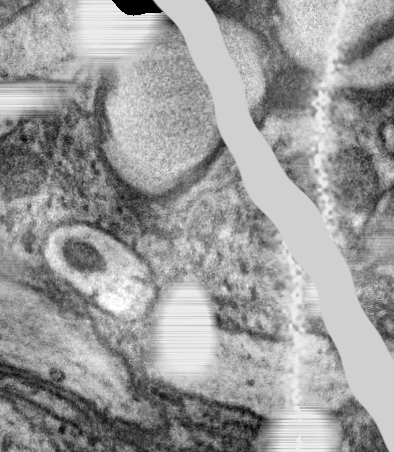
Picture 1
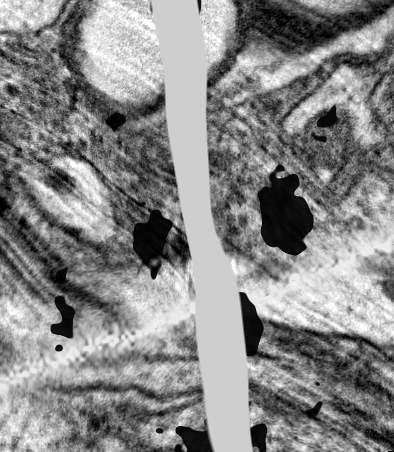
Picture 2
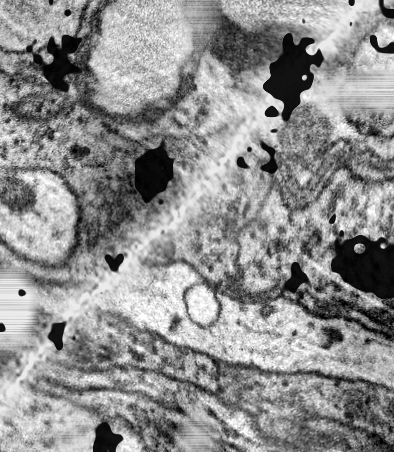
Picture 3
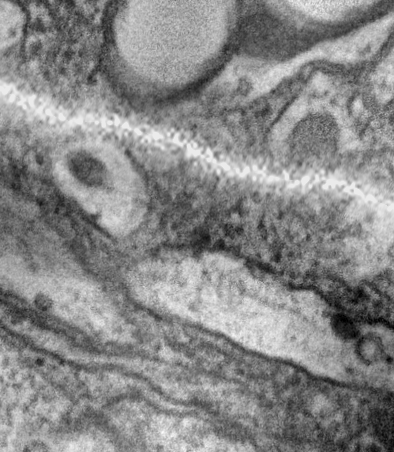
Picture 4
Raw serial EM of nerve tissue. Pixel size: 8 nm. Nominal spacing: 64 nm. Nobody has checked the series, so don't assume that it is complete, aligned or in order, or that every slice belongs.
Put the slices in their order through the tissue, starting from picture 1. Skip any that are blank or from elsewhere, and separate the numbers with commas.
1, 4, 2, 3

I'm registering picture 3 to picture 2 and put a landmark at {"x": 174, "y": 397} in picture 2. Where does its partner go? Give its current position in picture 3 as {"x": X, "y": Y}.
{"x": 172, "y": 414}

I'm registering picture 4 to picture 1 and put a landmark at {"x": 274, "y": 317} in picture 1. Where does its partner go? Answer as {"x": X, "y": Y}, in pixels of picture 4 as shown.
{"x": 271, "y": 247}

